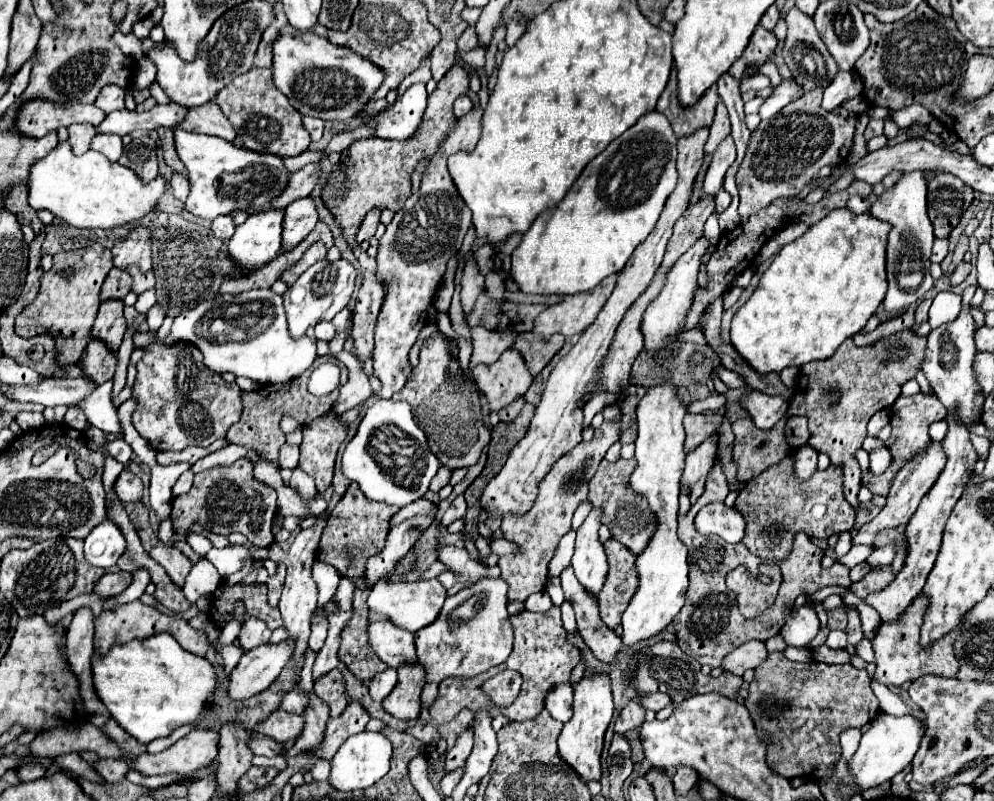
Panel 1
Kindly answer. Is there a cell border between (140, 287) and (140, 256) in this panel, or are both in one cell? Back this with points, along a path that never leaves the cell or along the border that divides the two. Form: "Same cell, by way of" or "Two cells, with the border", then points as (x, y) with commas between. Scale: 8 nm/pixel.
Two cells, with the border (126, 270), (129, 269), (131, 266), (138, 267), (139, 272), (142, 273), (148, 273), (148, 271), (152, 270)

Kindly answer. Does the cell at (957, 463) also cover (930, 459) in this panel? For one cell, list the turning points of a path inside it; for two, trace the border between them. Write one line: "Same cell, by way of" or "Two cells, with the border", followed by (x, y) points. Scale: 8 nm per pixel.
Two cells, with the border (906, 525), (910, 517), (913, 517), (926, 493), (929, 493), (929, 490), (933, 488), (939, 474), (945, 469), (947, 459), (941, 442)

